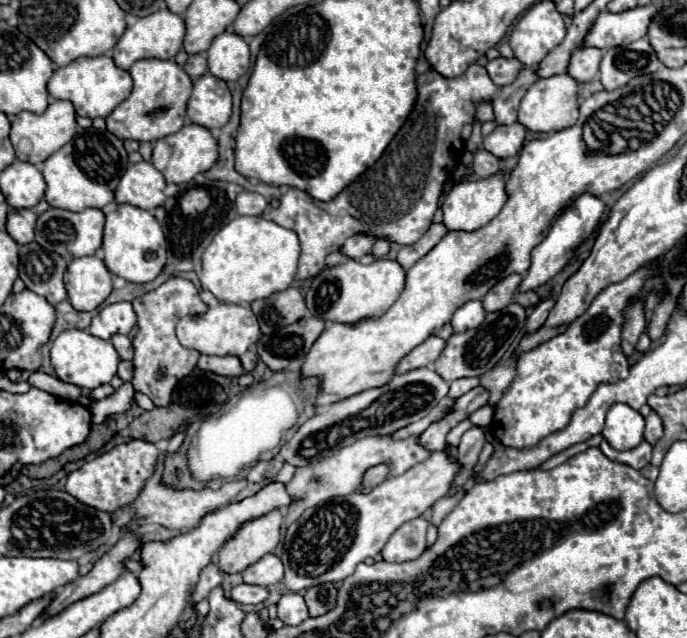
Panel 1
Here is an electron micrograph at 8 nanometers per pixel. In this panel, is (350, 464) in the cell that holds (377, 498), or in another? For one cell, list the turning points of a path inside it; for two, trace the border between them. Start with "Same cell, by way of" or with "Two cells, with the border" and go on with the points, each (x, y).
Two cells, with the border (294, 521), (307, 508), (315, 507), (322, 501), (338, 495), (361, 492)

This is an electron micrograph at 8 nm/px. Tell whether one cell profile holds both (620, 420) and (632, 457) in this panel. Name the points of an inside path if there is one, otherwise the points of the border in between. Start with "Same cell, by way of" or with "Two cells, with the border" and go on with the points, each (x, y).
Two cells, with the border (603, 440), (606, 440), (614, 449), (620, 451), (634, 449), (634, 447), (637, 447), (644, 440)

